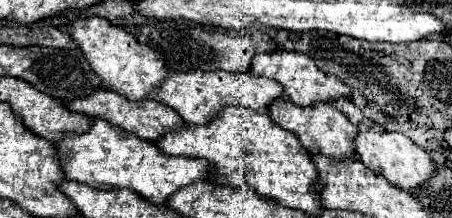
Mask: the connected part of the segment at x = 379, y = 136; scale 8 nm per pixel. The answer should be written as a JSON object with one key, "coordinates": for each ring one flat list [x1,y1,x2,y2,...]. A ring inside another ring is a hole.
{"coordinates":[[361,131,355,137,355,147,357,147,357,155,359,159,373,169,375,173,387,177,395,187,405,189,405,191,415,191,417,187,421,187,423,183,427,183,433,173,435,173,435,165,431,161,431,157,427,155,425,149,421,149,419,145,415,145,409,137,405,137,403,133,377,133,377,131]]}

